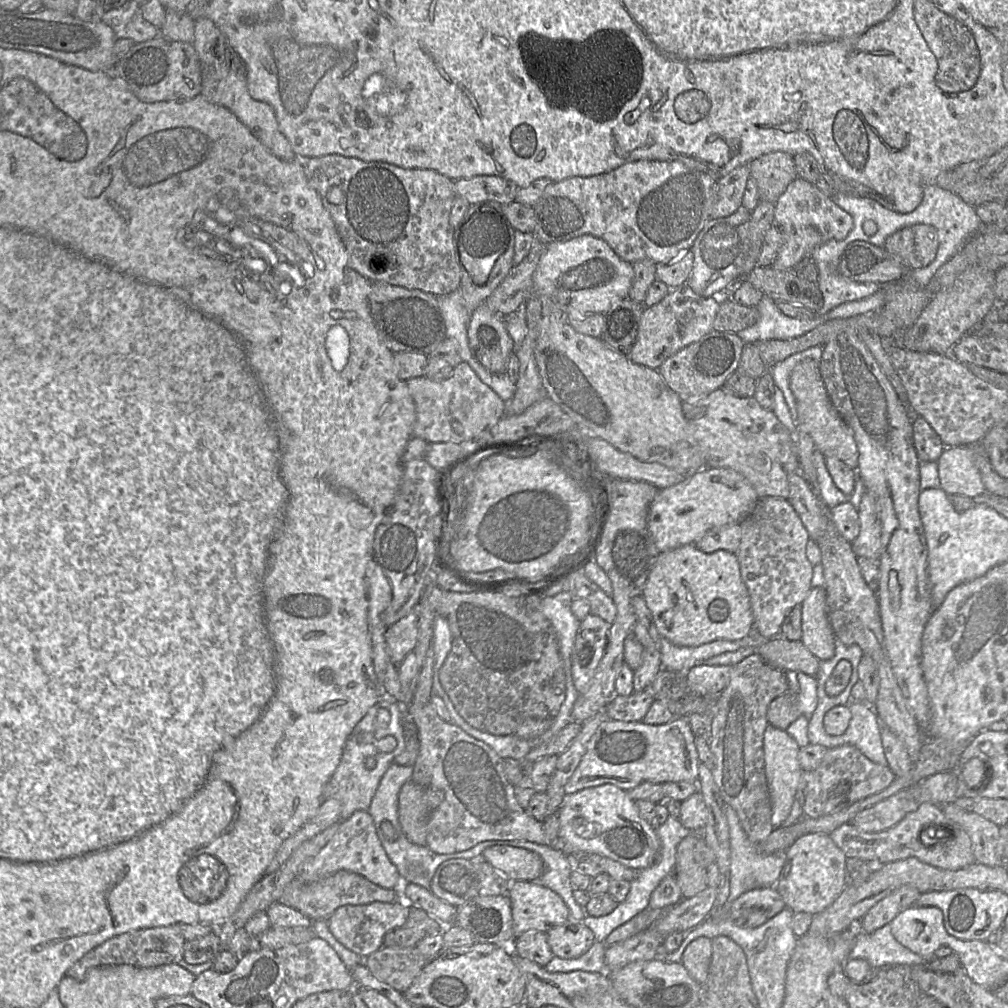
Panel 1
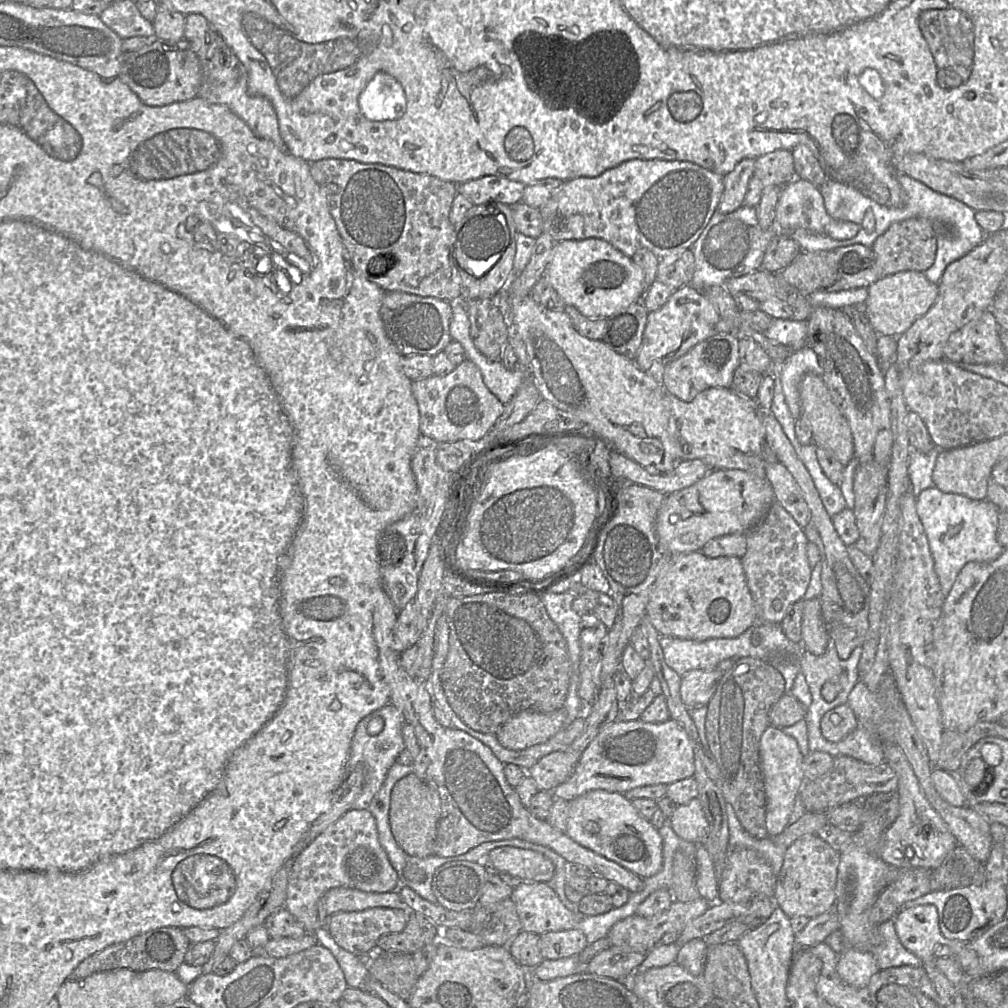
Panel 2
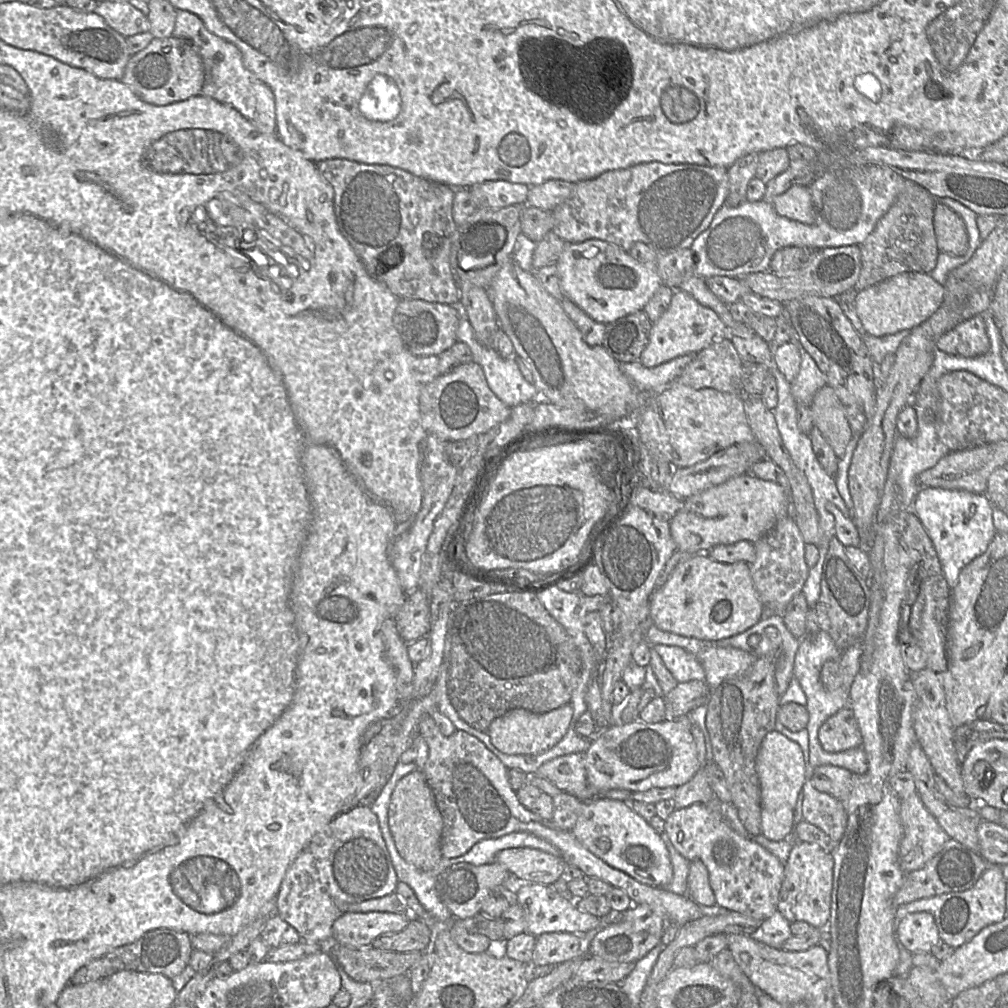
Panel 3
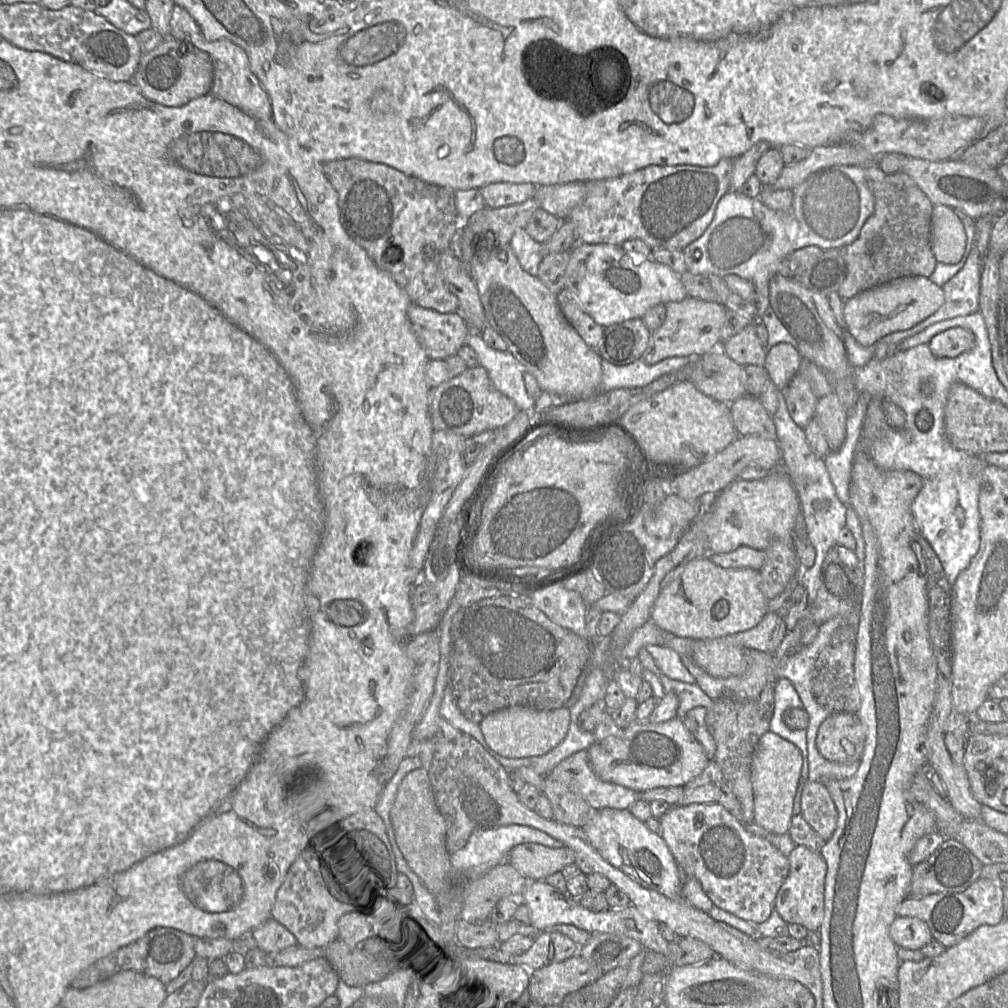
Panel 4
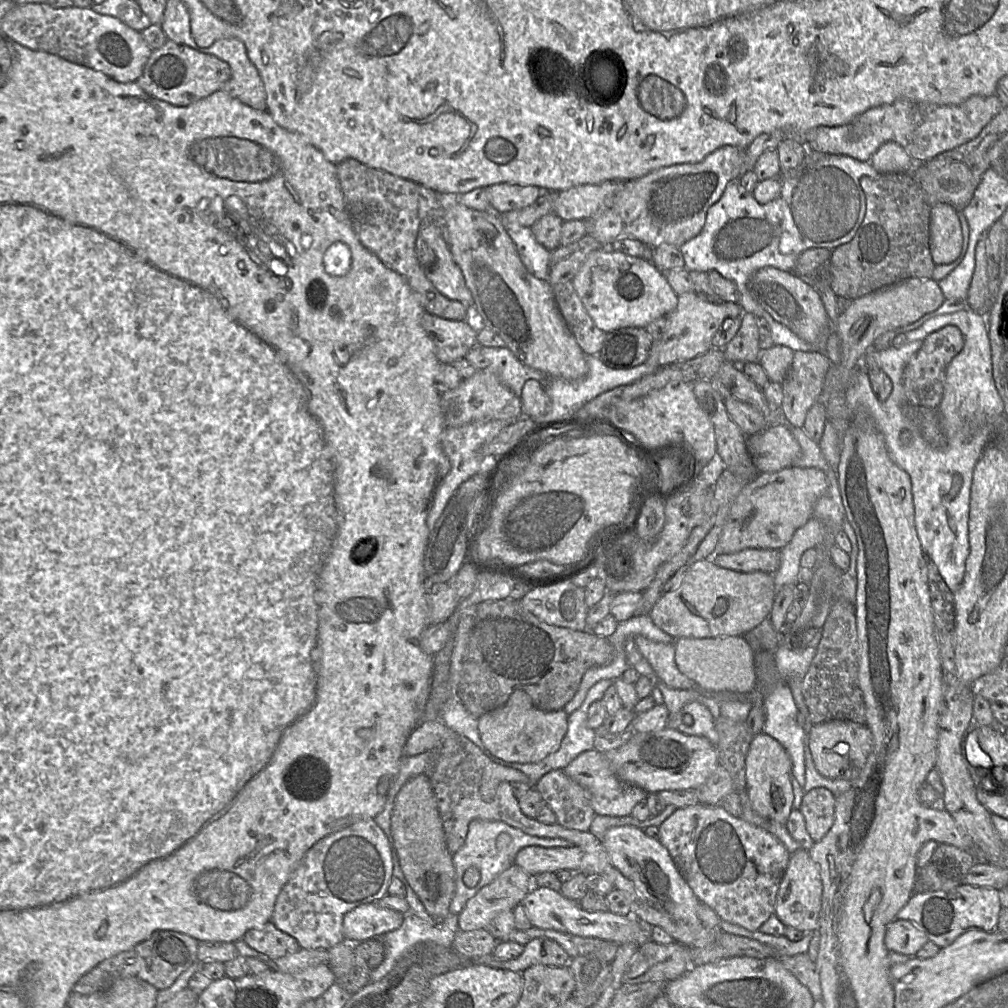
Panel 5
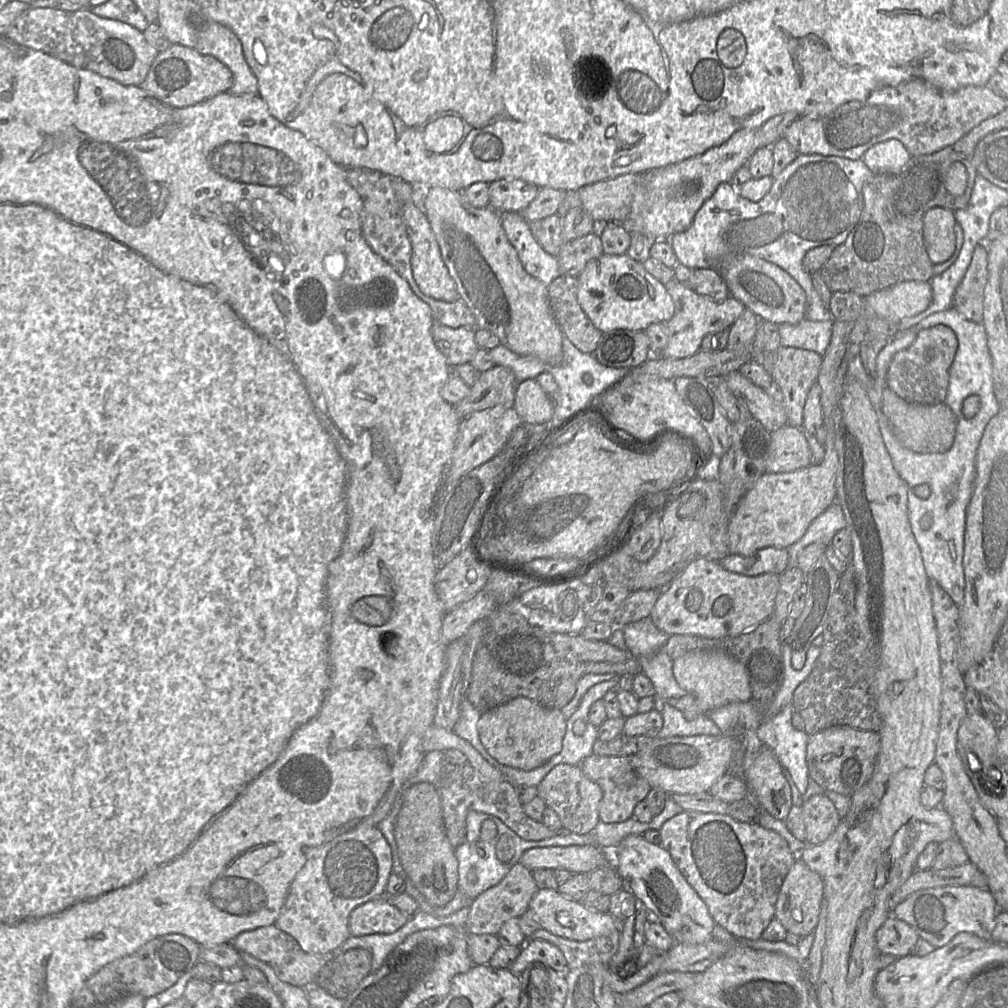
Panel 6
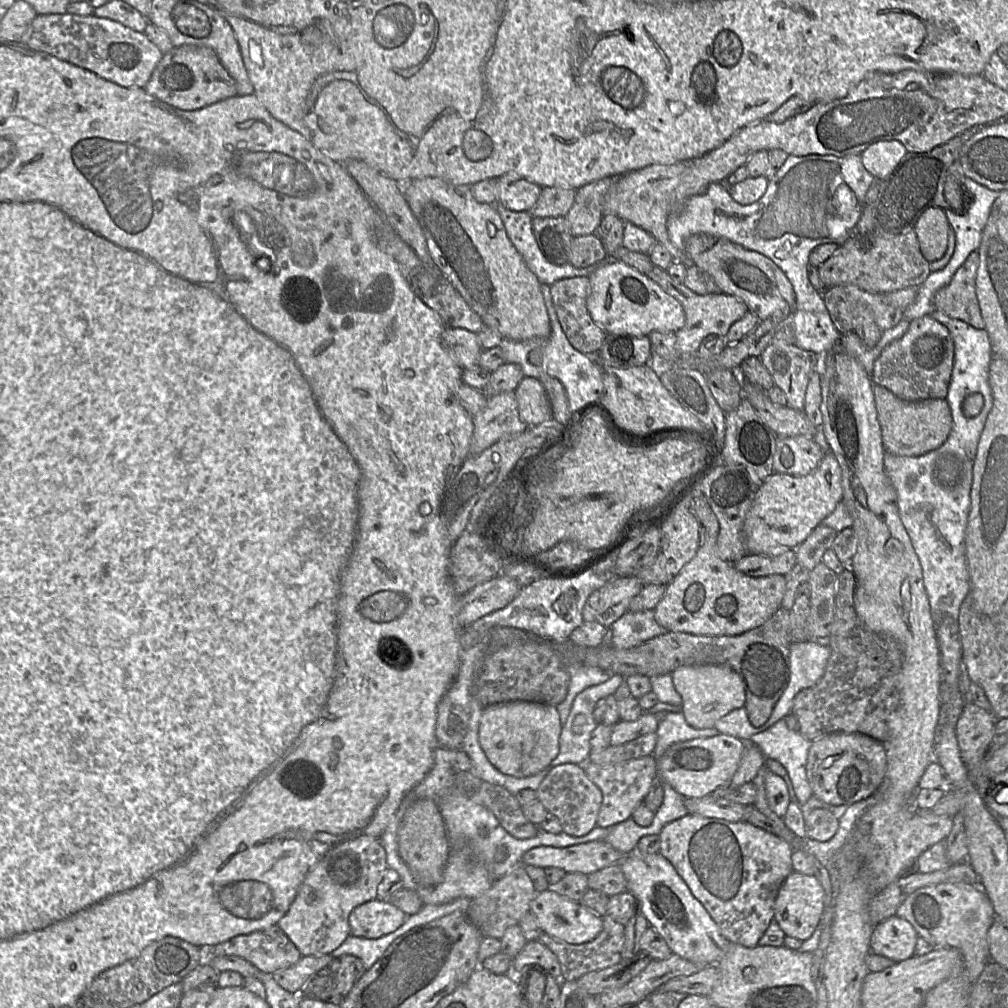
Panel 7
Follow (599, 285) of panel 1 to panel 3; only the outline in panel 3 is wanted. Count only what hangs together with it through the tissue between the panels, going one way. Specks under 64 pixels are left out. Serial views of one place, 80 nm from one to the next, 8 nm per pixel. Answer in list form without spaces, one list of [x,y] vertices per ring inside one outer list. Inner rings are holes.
[[[598,239],[565,243],[556,266],[564,295],[603,324],[643,310],[662,285],[656,263],[639,263],[616,244]]]

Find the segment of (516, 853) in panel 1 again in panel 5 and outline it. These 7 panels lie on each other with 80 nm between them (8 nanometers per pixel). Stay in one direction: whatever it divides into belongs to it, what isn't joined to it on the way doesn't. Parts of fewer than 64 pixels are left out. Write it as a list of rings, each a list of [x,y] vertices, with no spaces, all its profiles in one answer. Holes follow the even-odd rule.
[[[528,846],[516,855],[514,864],[531,877],[542,872],[555,873],[561,869],[581,870],[583,851],[578,846],[545,848]]]

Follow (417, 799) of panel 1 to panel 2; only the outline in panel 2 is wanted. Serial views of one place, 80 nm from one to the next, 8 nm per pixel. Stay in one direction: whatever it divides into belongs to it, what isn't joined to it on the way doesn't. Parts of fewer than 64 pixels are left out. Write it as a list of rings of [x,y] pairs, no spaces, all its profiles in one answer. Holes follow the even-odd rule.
[[[413,772],[395,783],[390,799],[389,822],[392,835],[403,851],[417,858],[434,855],[440,810],[441,800],[438,792]]]

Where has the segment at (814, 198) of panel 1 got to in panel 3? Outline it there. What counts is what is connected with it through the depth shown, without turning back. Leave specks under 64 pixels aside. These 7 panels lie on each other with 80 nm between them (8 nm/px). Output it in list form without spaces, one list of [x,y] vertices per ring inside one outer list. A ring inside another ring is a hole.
[[[794,185],[771,202],[780,216],[803,224],[812,225],[815,221],[811,194],[808,186]]]

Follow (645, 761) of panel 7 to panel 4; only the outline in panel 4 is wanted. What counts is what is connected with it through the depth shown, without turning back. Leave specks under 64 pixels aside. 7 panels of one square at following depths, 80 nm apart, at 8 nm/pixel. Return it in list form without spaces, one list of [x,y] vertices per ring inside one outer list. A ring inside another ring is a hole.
[[[586,750],[564,759],[545,776],[565,784],[584,799],[593,811],[603,808],[628,810],[640,798],[640,794],[634,790],[597,777]]]

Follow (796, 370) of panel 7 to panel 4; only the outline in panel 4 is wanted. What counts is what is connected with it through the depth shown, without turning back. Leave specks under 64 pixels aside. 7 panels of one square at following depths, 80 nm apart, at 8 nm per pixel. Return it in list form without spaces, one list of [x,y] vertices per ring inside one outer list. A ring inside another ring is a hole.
[[[802,358],[800,370],[782,390],[791,418],[803,429],[814,418],[814,410],[818,402],[808,377],[804,374],[804,363],[806,361],[806,358]]]

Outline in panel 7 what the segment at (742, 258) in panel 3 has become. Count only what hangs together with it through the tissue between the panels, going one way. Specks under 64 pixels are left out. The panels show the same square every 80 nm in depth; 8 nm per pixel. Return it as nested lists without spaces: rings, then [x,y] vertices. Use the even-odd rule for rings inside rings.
[[[789,155],[769,181],[764,195],[758,201],[750,205],[741,205],[731,197],[727,188],[720,183],[711,183],[703,194],[689,198],[668,216],[668,237],[682,252],[686,252],[685,244],[688,238],[698,233],[724,238],[746,249],[759,252],[770,258],[789,279],[795,293],[795,310],[828,312],[822,293],[817,291],[808,279],[809,255],[818,245],[841,245],[851,236],[862,215],[867,192],[876,181],[865,169],[861,155]]]

